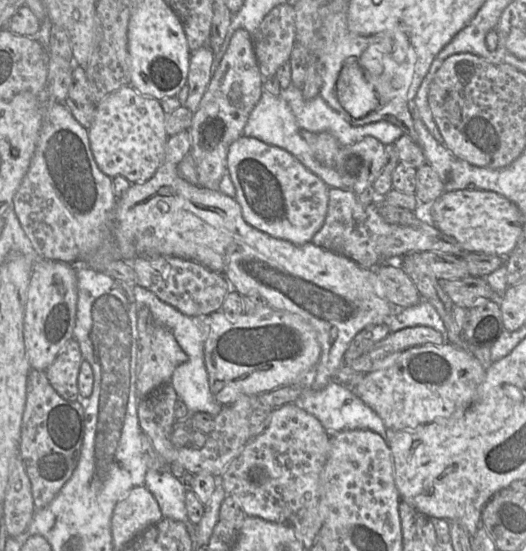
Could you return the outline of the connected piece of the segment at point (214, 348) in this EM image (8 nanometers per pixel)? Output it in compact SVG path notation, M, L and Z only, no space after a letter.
M266 303L252 314L230 318L219 310L208 315L208 319L210 331L204 343L204 361L210 391L222 406L234 403L244 395L258 396L297 383L304 377L310 378L320 360L321 347L311 325L296 314L274 309Z

